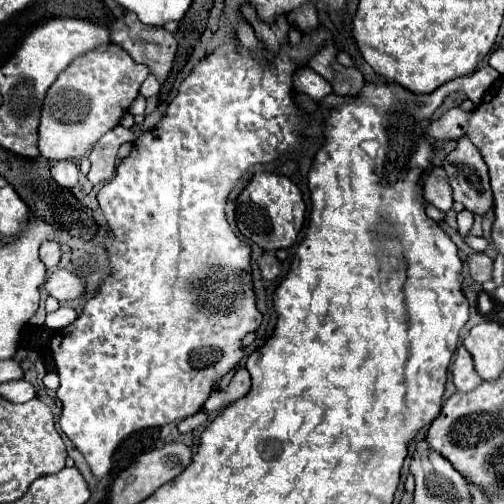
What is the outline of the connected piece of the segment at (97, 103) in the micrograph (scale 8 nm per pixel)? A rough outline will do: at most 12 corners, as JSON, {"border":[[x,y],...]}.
{"border":[[118,45],[60,73],[42,105],[40,155],[80,159],[148,77]]}

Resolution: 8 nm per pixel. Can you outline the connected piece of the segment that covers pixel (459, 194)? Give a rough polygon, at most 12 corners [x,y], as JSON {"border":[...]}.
{"border":[[466,135],[446,157],[454,201],[480,217],[494,197],[486,163]]}

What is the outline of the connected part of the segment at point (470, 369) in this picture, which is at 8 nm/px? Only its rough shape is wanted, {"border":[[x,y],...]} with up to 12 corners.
{"border":[[456,349],[452,381],[458,391],[472,391],[482,383],[472,355]]}

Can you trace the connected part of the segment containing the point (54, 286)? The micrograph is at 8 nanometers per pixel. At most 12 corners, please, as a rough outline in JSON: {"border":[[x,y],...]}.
{"border":[[64,269],[48,277],[44,289],[60,303],[84,295],[82,279]]}

